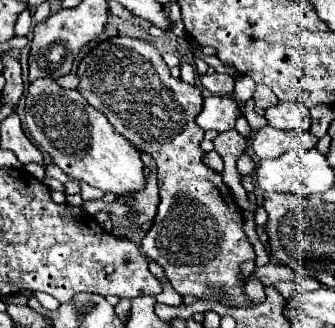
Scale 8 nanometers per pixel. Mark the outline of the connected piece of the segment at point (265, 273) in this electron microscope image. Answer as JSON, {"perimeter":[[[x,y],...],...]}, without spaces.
{"perimeter":[[[273,263],[257,267],[255,275],[261,279],[263,285],[275,285],[275,283],[281,283],[281,281],[295,281],[295,271],[291,267],[273,265]]]}

